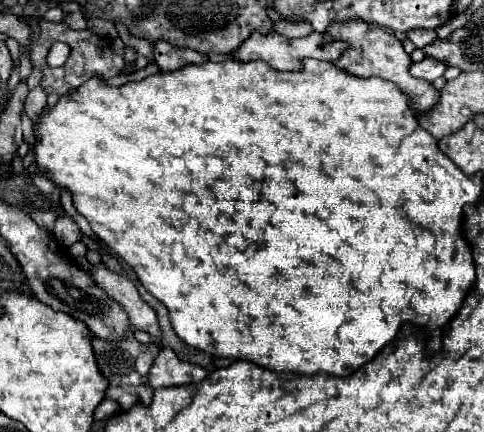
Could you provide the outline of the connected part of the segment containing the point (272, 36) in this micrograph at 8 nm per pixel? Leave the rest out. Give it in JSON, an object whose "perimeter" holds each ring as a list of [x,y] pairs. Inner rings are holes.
{"perimeter":[[[254,32],[252,36],[248,36],[248,40],[244,40],[244,46],[240,44],[240,50],[232,52],[232,58],[242,62],[264,60],[272,70],[294,70],[294,68],[300,68],[300,58],[336,60],[340,52],[344,52],[346,48],[348,48],[346,42],[336,42],[328,34],[318,34],[318,32],[312,32],[302,38],[286,38],[286,36],[280,36],[278,32],[268,32],[268,36]]]}

